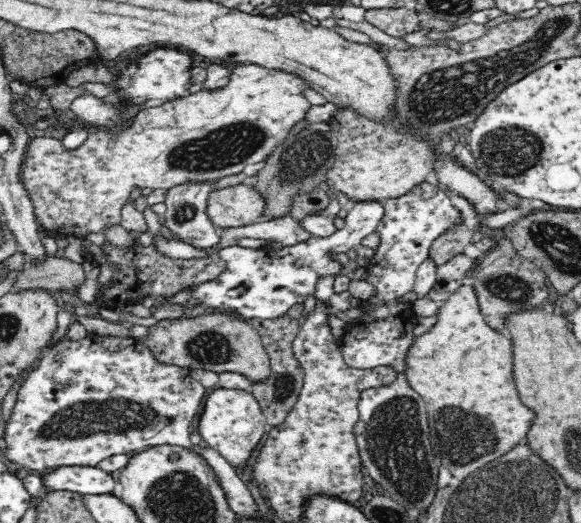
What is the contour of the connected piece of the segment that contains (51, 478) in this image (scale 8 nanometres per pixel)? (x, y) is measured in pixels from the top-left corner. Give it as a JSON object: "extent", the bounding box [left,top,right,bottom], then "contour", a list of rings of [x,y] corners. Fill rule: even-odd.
{"extent":[43,466,119,494],"contour":[[[61,466],[45,474],[43,483],[47,492],[64,490],[84,494],[116,493],[119,485],[109,472],[93,466]]]}

